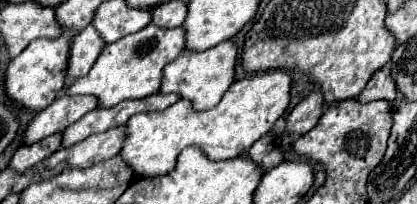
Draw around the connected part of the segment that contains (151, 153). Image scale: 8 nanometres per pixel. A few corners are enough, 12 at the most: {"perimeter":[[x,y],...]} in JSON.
{"perimeter":[[292,78],[238,80],[218,106],[178,100],[128,120],[120,156],[160,176],[186,146],[242,156],[290,104]]}

